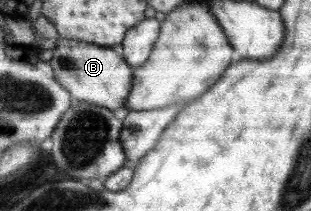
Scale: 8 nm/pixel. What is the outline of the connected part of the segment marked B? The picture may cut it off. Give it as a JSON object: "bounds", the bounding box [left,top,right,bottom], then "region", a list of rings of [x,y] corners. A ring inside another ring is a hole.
{"bounds":[49,39,132,114],"region":[[[58,39],[55,46],[53,49],[54,56],[49,61],[49,64],[54,66],[56,81],[59,81],[59,84],[71,93],[72,100],[94,103],[94,105],[115,110],[117,114],[123,114],[123,105],[132,85],[132,67],[126,63],[119,49],[99,47],[71,39]]]}

